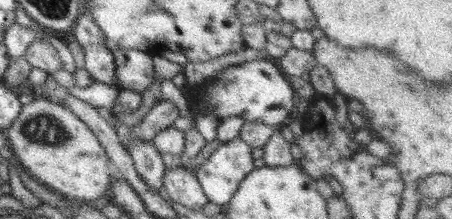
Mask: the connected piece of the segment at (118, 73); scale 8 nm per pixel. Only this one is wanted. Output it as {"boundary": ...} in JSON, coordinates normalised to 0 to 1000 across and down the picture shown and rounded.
{"boundary":[[[250,215],[252,256],[252,347],[263,365],[261,402],[294,411],[314,429],[341,374],[343,324],[334,260],[319,237],[299,224],[270,224]]]}

